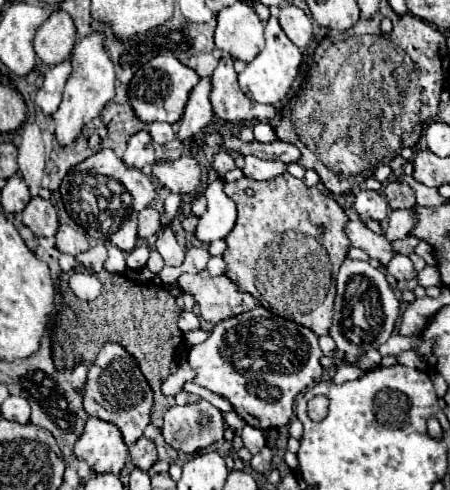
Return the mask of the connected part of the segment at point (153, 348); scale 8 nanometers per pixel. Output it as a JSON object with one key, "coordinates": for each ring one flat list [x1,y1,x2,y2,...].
{"coordinates":[[100,271,98,279,102,283,102,291,94,301,78,299,68,287,68,273,60,275,58,291,62,293,62,311,60,319,56,317,52,337,52,359,56,369,64,371,66,367,76,367,82,361,94,363,106,341,120,343,130,355,134,355,142,375,148,379,154,391,154,407,152,407,152,425,162,427,164,413,174,405,174,399,164,397,160,391,160,383,164,377,173,373,173,365,177,368,176,355,182,349,182,331,176,325,176,317,180,313,176,299,168,293,166,287,160,285,142,285,134,283,126,275,112,275,108,271]]}

